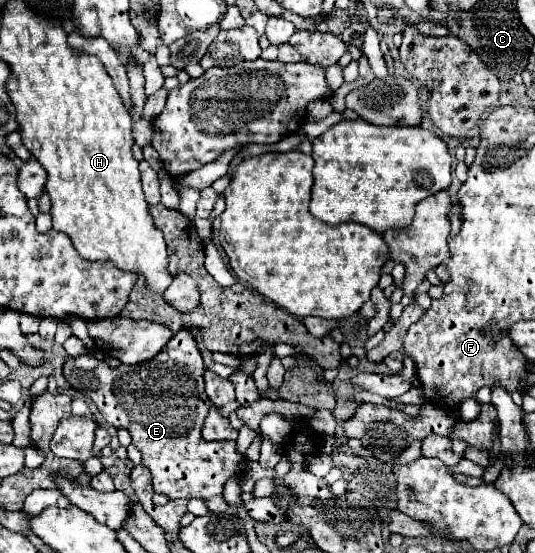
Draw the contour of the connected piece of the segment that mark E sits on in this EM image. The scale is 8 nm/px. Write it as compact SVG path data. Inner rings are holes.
M186 327L180 329L154 359L138 363L138 365L120 365L112 369L100 359L96 359L94 355L84 353L78 357L66 357L64 367L62 367L64 379L70 383L70 387L90 397L108 425L130 431L132 445L142 451L142 463L152 473L156 493L164 493L170 499L200 497L208 503L210 511L226 513L228 503L222 497L224 483L232 475L238 475L238 473L244 475L246 459L236 453L236 441L210 441L208 443L200 437L200 429L208 415L208 397L204 393L204 371L206 367L202 361L202 353L196 345L192 331Z

